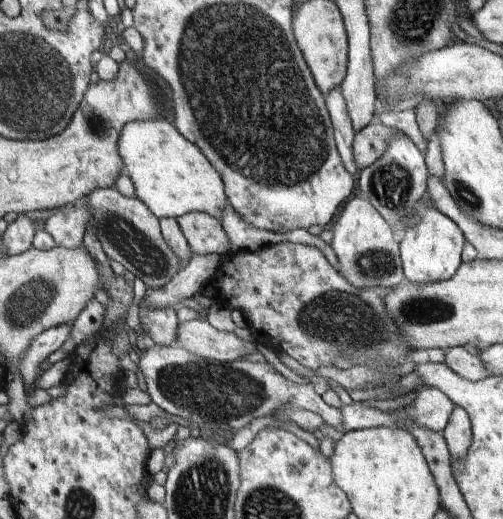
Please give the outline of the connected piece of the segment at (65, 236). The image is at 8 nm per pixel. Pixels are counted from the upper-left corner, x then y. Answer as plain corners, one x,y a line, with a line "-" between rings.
81,203
57,210
47,220
40,222
57,245
66,249
83,246
83,234
91,218
90,211

